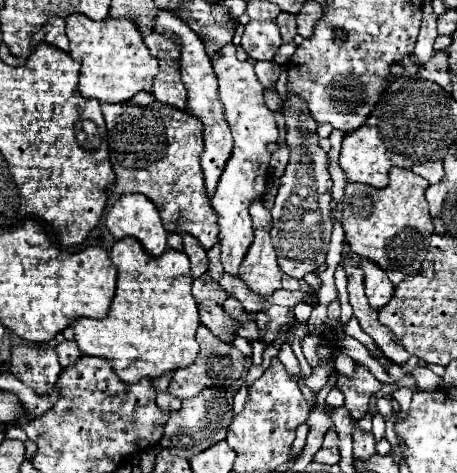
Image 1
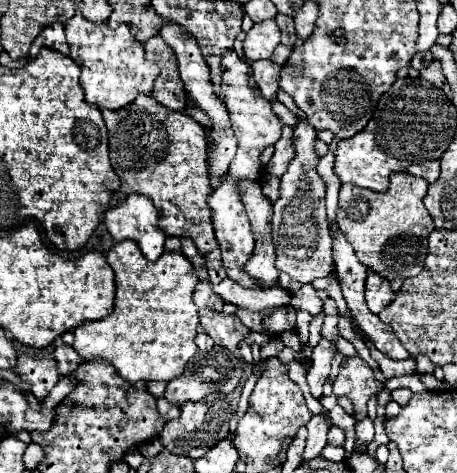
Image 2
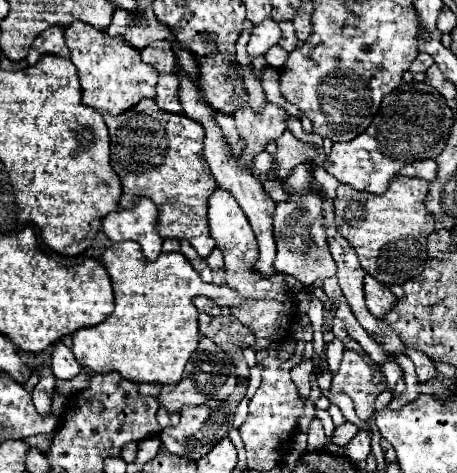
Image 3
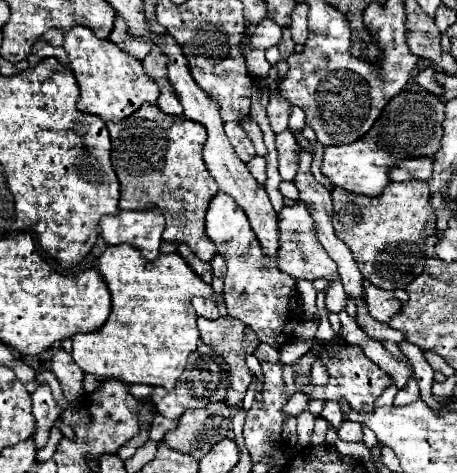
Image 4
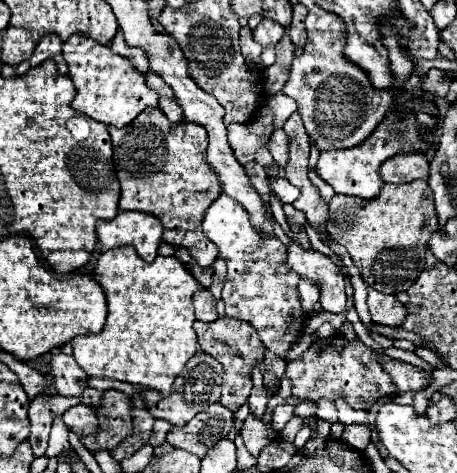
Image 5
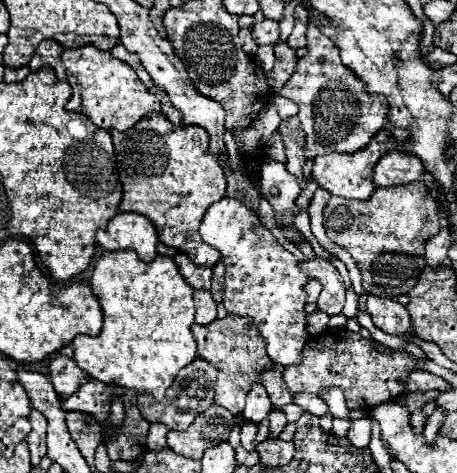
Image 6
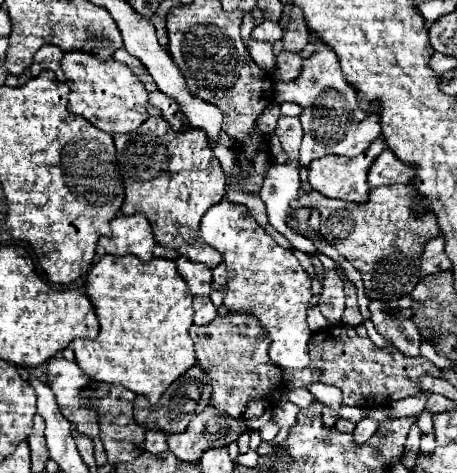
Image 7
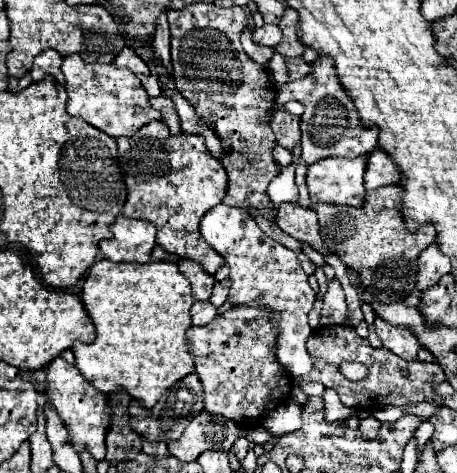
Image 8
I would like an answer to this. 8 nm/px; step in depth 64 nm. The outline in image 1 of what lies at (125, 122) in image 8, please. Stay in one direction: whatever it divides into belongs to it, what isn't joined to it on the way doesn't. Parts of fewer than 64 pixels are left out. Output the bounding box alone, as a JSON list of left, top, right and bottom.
[66,14,158,104]

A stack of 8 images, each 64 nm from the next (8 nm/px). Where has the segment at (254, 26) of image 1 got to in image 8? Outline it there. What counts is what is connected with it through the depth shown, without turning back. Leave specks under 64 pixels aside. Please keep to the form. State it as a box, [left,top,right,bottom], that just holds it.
[252,24,282,48]

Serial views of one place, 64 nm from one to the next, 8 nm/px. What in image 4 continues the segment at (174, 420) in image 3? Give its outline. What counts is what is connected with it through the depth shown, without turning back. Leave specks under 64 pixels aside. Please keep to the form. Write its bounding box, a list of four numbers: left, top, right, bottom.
[150,414,176,442]

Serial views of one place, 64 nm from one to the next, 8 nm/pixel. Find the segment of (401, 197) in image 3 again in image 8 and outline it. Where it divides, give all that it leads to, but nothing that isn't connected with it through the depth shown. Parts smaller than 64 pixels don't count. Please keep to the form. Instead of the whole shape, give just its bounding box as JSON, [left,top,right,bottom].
[298,186,436,302]

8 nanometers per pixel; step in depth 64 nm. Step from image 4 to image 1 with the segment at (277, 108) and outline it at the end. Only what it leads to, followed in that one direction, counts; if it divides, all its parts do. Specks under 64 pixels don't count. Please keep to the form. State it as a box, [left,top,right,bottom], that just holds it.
[210,44,278,276]

